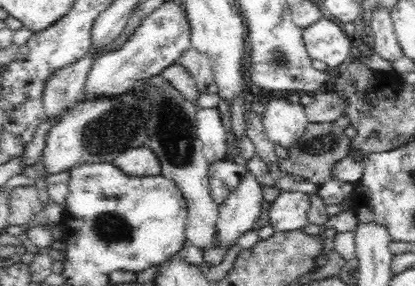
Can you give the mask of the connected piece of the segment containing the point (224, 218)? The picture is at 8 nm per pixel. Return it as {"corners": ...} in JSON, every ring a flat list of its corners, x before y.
{"corners":[[251,173,220,205,216,246,203,251,203,257,208,267,220,264,228,250,236,245,236,242,246,232,253,230,254,223,260,219,262,214,263,187]]}

